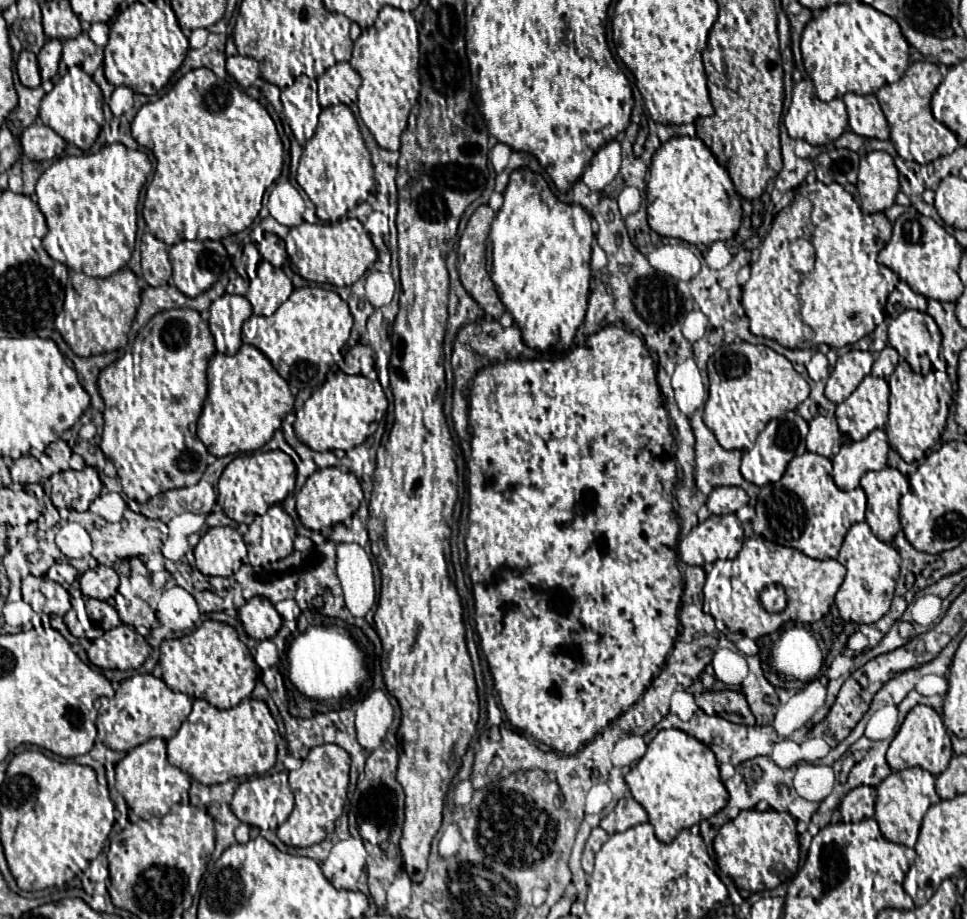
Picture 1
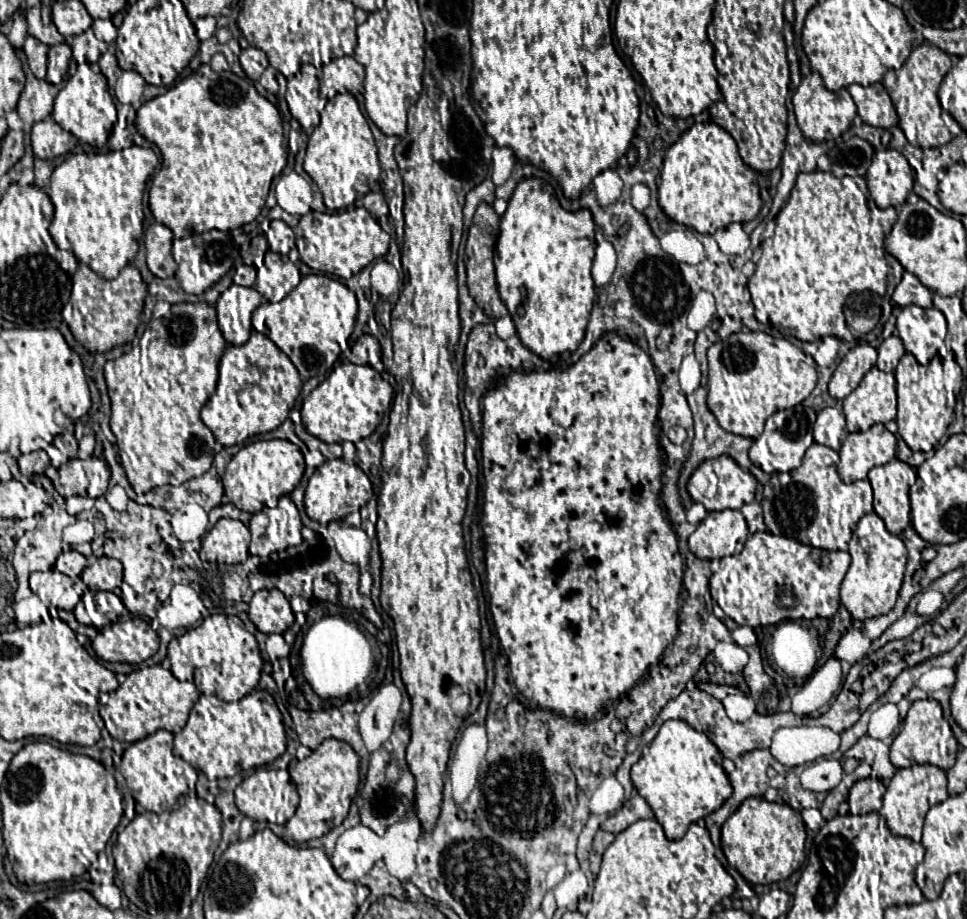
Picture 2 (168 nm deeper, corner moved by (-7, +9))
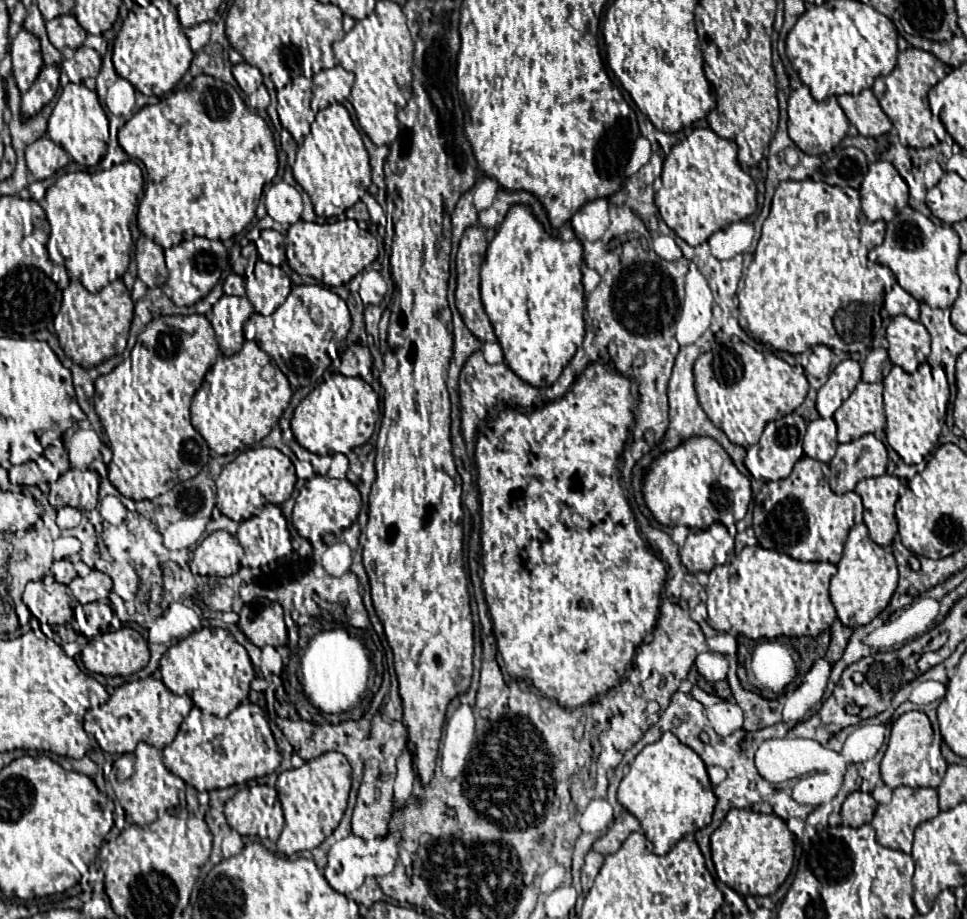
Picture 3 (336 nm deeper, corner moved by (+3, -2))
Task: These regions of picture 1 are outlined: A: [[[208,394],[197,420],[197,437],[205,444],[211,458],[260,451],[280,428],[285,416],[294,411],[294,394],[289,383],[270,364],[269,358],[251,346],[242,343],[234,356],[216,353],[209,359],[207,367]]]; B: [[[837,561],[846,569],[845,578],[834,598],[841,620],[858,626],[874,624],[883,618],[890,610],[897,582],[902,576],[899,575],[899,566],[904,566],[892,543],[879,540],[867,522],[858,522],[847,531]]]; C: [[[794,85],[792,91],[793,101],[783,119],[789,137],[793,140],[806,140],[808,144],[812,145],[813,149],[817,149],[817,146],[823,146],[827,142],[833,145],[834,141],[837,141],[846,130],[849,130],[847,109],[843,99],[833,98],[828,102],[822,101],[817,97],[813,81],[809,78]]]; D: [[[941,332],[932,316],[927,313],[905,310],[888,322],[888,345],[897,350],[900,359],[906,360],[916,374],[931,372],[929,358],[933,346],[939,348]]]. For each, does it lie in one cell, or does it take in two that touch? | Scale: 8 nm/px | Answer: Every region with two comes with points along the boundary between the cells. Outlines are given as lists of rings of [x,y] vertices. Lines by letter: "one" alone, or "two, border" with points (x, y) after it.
A: one
B: one
C: one
D: one

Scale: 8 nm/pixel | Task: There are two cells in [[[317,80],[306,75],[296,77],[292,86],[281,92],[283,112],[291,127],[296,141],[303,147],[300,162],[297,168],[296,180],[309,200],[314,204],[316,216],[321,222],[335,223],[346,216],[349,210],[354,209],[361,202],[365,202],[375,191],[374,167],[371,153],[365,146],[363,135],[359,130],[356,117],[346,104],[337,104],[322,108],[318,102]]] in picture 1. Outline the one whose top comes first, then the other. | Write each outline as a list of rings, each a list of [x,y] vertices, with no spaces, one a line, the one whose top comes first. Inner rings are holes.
[[[306,75],[296,77],[292,86],[281,92],[283,112],[296,141],[304,146],[315,133],[319,114],[317,80]]]
[[[341,103],[322,110],[313,137],[302,146],[296,180],[314,204],[319,220],[335,223],[374,193],[374,167],[350,108]]]

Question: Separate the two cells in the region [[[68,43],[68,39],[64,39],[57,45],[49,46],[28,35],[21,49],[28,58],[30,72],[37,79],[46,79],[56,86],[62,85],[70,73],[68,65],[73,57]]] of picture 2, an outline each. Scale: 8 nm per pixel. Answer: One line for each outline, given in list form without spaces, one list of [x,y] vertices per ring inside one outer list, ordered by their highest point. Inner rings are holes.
[[[28,35],[24,40],[24,46],[21,48],[28,58],[30,72],[37,79],[45,79],[47,76],[47,53],[49,45],[41,43],[36,37]]]
[[[64,39],[57,45],[49,46],[47,53],[47,76],[45,79],[56,86],[62,85],[70,73],[68,65],[73,56],[68,43],[68,39]]]

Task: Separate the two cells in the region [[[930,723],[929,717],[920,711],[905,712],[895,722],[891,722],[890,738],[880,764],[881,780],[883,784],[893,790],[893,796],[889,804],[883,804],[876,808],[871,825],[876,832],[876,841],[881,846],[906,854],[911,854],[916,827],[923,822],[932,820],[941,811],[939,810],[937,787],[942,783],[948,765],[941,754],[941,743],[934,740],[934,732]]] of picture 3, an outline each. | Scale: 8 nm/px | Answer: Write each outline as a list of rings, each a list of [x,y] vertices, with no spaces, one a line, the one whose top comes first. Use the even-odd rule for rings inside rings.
[[[920,711],[905,712],[895,722],[891,722],[890,738],[880,764],[883,784],[891,790],[899,786],[910,788],[935,788],[942,783],[948,765],[941,754],[941,743],[934,740],[934,732],[929,717]]]
[[[899,786],[899,788],[895,788],[893,791],[891,802],[880,805],[875,810],[871,825],[876,832],[876,841],[881,846],[885,846],[885,848],[911,854],[916,827],[920,826],[923,822],[932,820],[940,811],[937,789]]]

